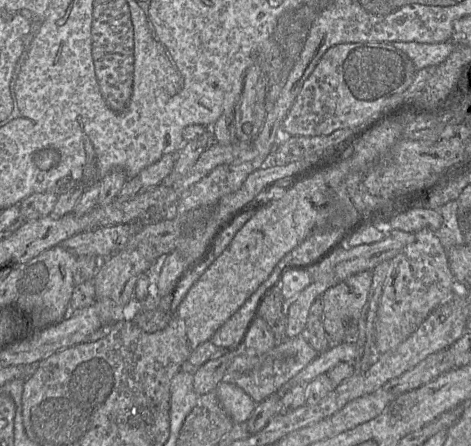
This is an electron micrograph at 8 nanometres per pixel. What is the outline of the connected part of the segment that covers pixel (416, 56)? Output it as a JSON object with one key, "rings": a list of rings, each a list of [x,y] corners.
{"rings":[[[393,41],[384,43],[390,43],[397,49],[406,53],[409,56],[409,58],[413,61],[417,71],[428,66],[435,66],[440,64],[451,54],[452,50],[454,49],[454,44],[451,41],[444,43],[420,43],[405,41]]]}

